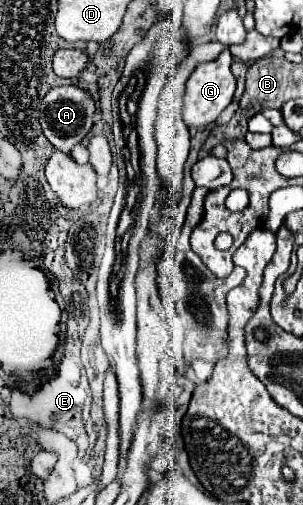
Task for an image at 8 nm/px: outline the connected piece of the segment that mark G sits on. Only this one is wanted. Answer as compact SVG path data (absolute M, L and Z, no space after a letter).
M225 49L217 59L199 63L195 67L195 71L191 73L191 77L187 79L187 89L185 89L185 97L183 97L183 103L185 103L183 105L183 121L189 127L203 127L203 125L213 123L221 115L221 111L233 101L231 97L237 89L237 81L231 73L231 63L233 63L233 57Z

